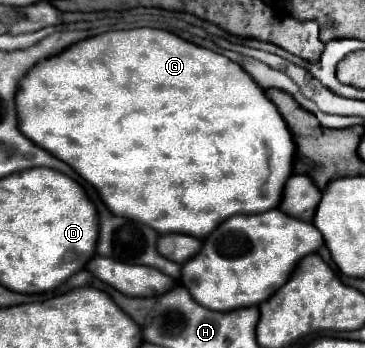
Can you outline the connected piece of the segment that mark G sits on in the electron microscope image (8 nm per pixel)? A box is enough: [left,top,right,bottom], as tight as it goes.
[17,29,295,239]

